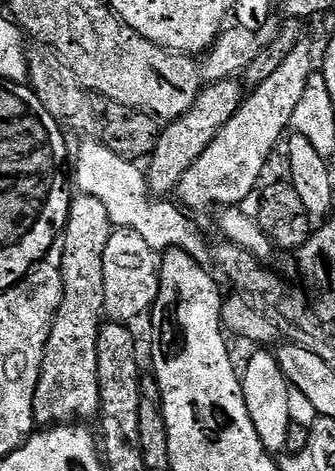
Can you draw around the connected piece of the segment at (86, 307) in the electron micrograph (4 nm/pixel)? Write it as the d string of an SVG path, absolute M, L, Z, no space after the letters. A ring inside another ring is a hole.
M78 194L71 199L66 231L60 237L64 298L52 322L40 366L40 378L34 395L35 425L90 422L86 420L99 415L96 342L100 327L98 312L100 316L104 309L104 246L108 246L111 231L108 212L96 198Z

